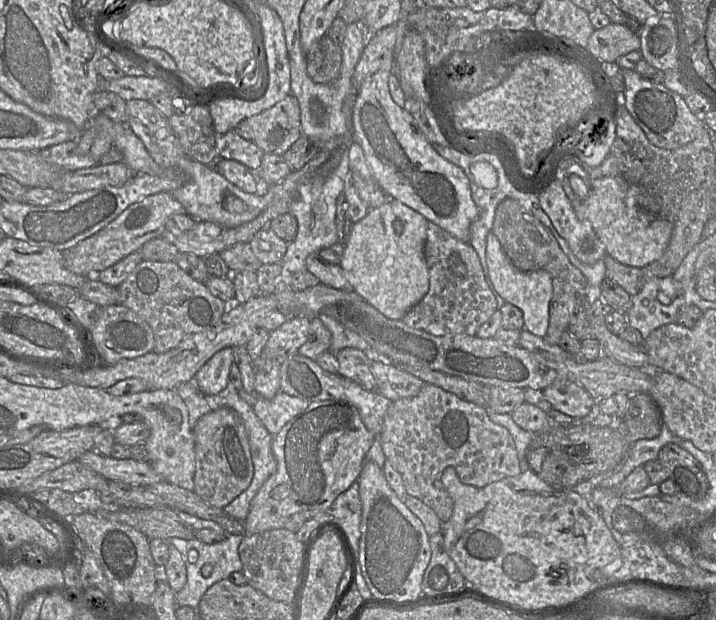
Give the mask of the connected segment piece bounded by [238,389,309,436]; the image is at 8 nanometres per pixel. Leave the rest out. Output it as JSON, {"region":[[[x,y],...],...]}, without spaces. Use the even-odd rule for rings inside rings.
{"region":[[[243,389],[238,393],[273,436],[309,406],[309,402],[281,391],[272,399],[259,397],[256,393],[247,393]]]}

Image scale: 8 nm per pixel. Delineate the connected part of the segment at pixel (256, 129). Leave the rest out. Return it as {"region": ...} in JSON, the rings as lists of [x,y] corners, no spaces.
{"region":[[[289,94],[271,108],[248,119],[253,132],[253,142],[264,154],[283,154],[301,137],[300,107],[297,98]]]}

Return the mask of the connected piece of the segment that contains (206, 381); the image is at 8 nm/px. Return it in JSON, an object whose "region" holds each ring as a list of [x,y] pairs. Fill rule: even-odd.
{"region":[[[232,347],[219,350],[197,371],[193,378],[193,385],[203,395],[220,393],[229,382],[229,371],[232,364]]]}

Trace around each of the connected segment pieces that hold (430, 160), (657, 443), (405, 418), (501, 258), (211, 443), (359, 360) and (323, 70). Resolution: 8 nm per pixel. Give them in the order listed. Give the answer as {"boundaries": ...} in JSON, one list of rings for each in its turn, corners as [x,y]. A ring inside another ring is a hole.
{"boundaries":[[[[379,69],[361,84],[352,110],[353,139],[361,146],[373,178],[384,193],[421,214],[456,239],[469,243],[470,225],[479,214],[471,196],[469,179],[460,167],[438,155],[412,115],[393,101],[388,89],[391,74],[392,70]]],[[[662,421],[662,431],[660,435],[653,439],[643,439],[633,443],[630,447],[629,454],[626,461],[619,468],[614,470],[614,472],[611,475],[604,478],[599,483],[598,487],[602,487],[606,489],[617,487],[634,469],[636,469],[639,466],[644,466],[649,461],[657,460],[660,450],[665,445],[674,443],[679,445],[680,447],[680,441],[683,441],[683,440],[681,440],[680,438],[672,434],[672,432],[668,429],[666,425],[664,425]]],[[[427,383],[416,396],[390,404],[378,439],[386,461],[401,474],[407,494],[433,509],[443,523],[454,510],[453,499],[441,479],[446,468],[454,468],[463,484],[474,487],[522,473],[511,434],[490,420],[487,408]]],[[[490,232],[486,239],[486,263],[490,280],[499,296],[517,307],[523,314],[523,329],[542,338],[546,335],[549,324],[549,303],[552,298],[552,279],[545,270],[521,272],[511,263],[504,253],[497,237]]],[[[228,407],[202,416],[192,430],[195,443],[194,492],[205,502],[224,508],[245,491],[253,478],[248,435],[238,413]]],[[[345,348],[335,354],[339,362],[339,375],[349,379],[368,391],[376,391],[376,381],[370,371],[373,361],[370,352]]],[[[336,17],[327,34],[323,35],[306,54],[307,73],[317,84],[331,84],[340,76],[342,64],[341,44],[347,24]]]]}

